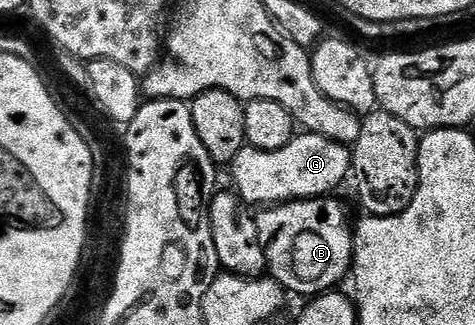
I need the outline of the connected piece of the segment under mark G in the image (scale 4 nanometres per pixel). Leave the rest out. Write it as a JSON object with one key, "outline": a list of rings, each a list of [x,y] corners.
{"outline":[[[301,132],[293,137],[292,142],[278,151],[258,151],[246,147],[231,162],[232,181],[235,192],[249,207],[269,207],[281,205],[284,202],[305,201],[308,198],[327,198],[335,194],[340,184],[349,180],[352,171],[352,151],[349,146],[339,145],[337,141],[326,139],[317,133]]]}

